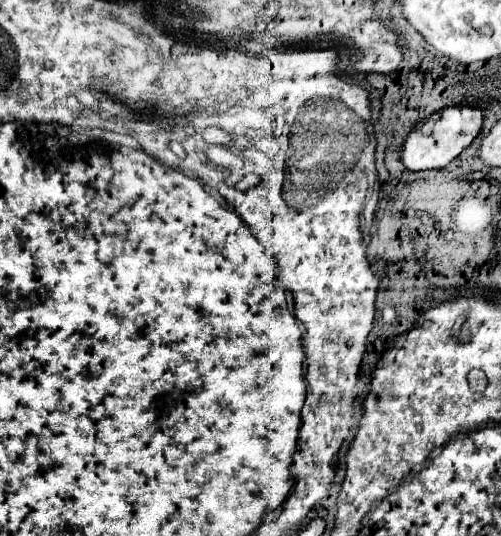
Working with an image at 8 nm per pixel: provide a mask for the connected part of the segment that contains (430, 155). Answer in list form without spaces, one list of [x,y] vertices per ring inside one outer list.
[[[449,106],[427,120],[419,122],[417,132],[411,132],[403,144],[401,160],[409,170],[431,170],[431,168],[445,168],[453,158],[457,158],[481,132],[483,128],[483,110],[469,108],[469,106]]]

